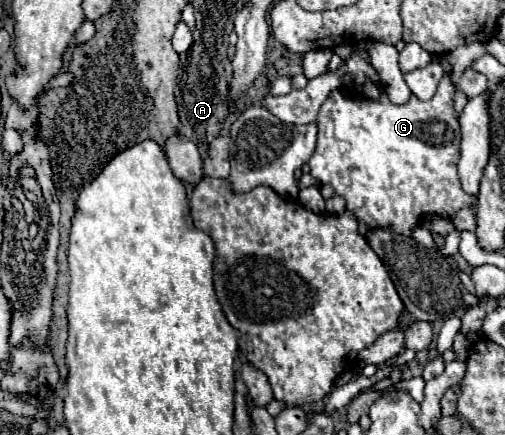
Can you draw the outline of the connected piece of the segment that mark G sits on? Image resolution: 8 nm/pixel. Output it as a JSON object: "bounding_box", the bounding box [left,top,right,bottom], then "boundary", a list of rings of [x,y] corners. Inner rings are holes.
{"bounding_box":[308,73,478,235],"boundary":[[[444,73],[436,95],[430,101],[420,101],[416,95],[410,95],[404,105],[394,105],[384,89],[378,99],[358,95],[348,87],[334,89],[317,116],[316,149],[308,161],[310,175],[320,181],[320,185],[332,185],[336,195],[346,201],[346,209],[370,229],[412,235],[412,229],[420,225],[420,219],[424,217],[438,215],[452,219],[462,207],[474,209],[478,197],[468,195],[462,189],[456,167],[460,159],[460,125],[454,113],[454,91],[456,85],[450,81],[450,73]]]}

